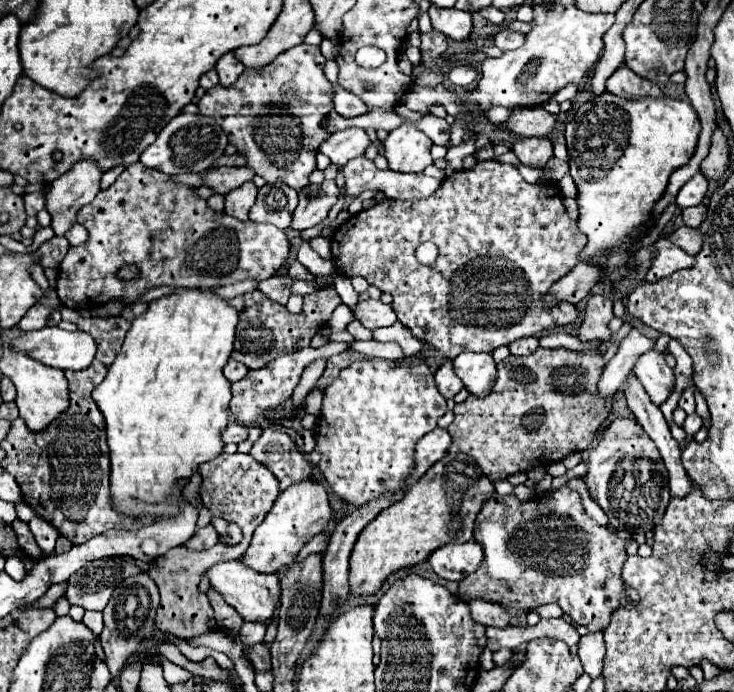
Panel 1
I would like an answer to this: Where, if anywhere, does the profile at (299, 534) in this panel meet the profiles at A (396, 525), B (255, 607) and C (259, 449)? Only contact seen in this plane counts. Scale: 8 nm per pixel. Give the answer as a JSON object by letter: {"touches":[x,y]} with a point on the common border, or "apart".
{"A":"apart","B":{"touches":[255,569]},"C":{"touches":[297,483]}}

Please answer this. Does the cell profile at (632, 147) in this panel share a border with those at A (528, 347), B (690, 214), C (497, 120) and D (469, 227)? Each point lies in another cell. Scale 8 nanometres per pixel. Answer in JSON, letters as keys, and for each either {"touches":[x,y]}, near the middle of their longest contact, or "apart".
{"A":"apart","B":"apart","C":"apart","D":{"touches":[585,236]}}

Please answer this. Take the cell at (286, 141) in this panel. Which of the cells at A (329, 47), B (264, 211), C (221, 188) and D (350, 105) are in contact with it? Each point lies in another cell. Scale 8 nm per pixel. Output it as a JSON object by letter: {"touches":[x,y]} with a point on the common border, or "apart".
{"A":{"touches":[322,54]},"B":{"touches":[284,183]},"C":{"touches":[251,169]},"D":{"touches":[332,97]}}

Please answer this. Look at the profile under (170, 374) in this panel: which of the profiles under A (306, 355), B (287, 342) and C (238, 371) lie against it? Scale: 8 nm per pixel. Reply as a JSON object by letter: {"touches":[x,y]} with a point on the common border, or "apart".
{"A":{"touches":[231,398]},"B":{"touches":[234,336]},"C":{"touches":[223,371]}}

